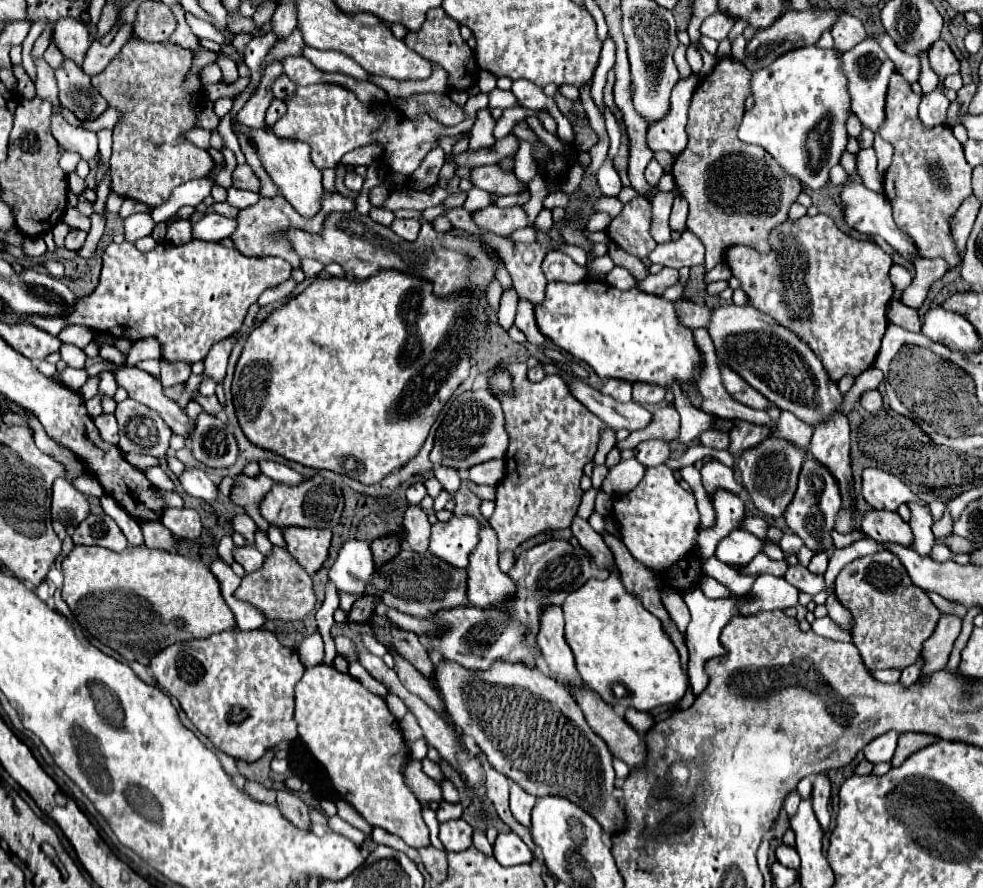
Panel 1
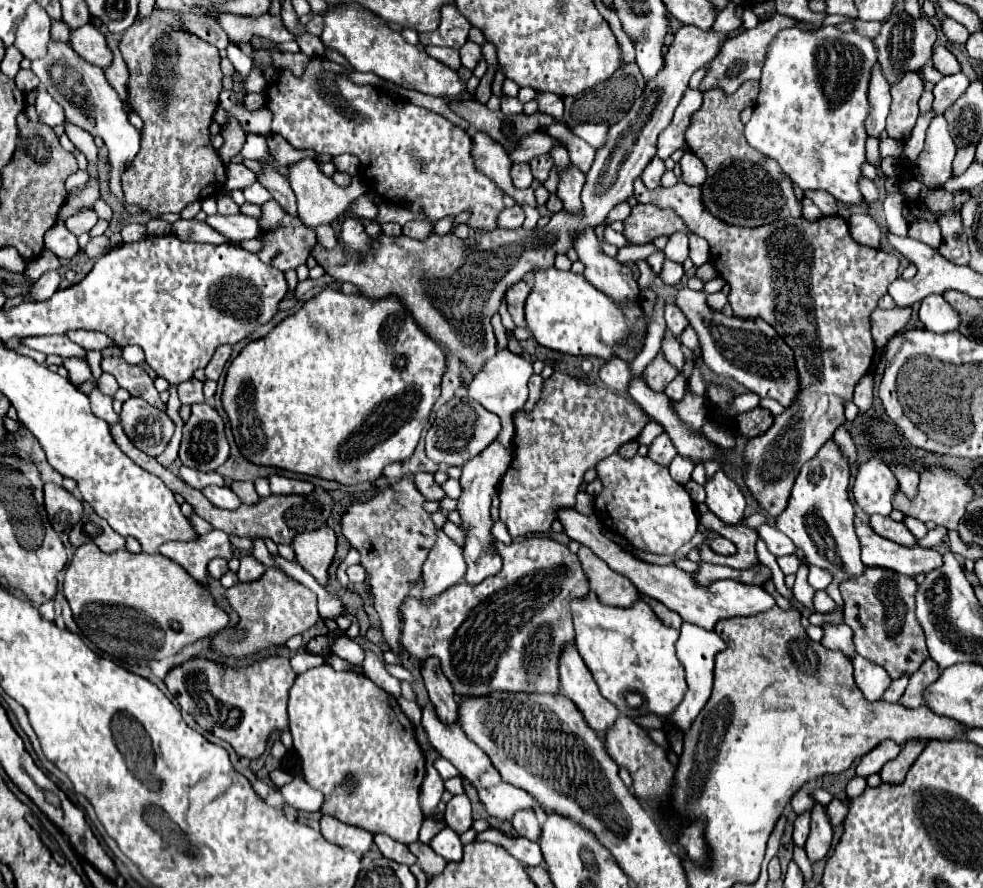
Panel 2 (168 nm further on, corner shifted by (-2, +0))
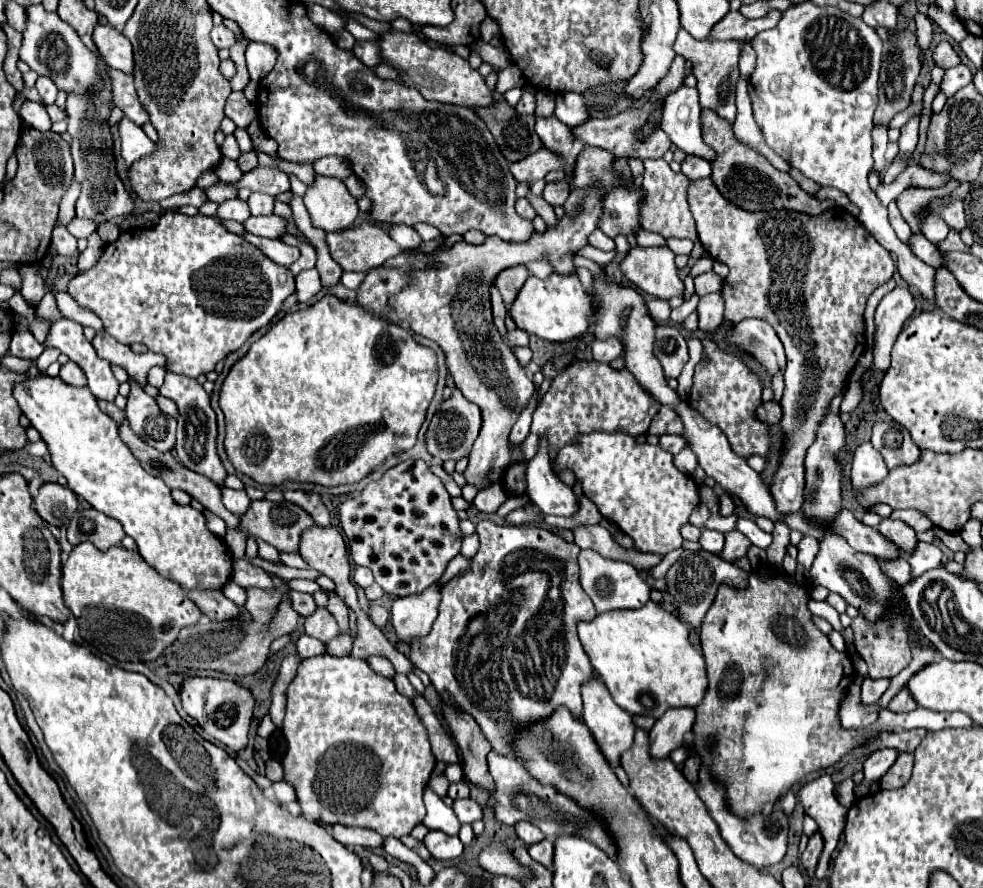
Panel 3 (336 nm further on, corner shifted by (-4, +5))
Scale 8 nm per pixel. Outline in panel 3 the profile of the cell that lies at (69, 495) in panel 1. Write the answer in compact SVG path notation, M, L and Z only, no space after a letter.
M44 483L34 499L34 507L44 521L54 527L64 527L68 519L76 513L78 499L70 487L58 483Z

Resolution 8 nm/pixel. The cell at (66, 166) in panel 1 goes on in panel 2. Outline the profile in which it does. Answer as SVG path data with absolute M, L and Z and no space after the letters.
M32 2L32 6L26 10L24 18L16 26L14 46L30 60L36 60L46 54L48 40L50 40L50 16L36 2Z

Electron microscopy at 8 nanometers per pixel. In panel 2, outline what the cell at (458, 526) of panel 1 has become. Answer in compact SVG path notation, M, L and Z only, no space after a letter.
M438 530L438 540L424 562L420 580L420 600L430 606L436 596L446 592L450 586L462 582L466 574L466 562L462 558L462 548L454 544L442 530Z

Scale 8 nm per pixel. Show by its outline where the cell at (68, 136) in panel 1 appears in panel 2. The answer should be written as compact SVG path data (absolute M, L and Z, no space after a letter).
M42 86L36 90L36 100L34 100L34 106L36 106L36 112L40 116L40 120L48 126L58 126L60 120L62 120L62 106L58 106L54 102L54 98L42 90Z

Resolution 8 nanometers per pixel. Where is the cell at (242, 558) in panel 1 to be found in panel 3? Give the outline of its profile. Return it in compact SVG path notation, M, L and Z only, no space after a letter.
M234 559L232 581L238 583L240 587L262 587L262 589L272 587L272 577L264 569L252 565L248 559Z

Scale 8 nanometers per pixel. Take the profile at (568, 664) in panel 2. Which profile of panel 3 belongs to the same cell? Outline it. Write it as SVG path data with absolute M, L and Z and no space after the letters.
M594 673L584 685L582 685L582 703L584 703L584 711L582 711L582 719L584 723L588 725L588 729L592 731L594 739L598 741L602 753L610 759L612 765L616 765L620 761L620 753L624 749L628 749L632 745L632 737L634 737L634 731L636 731L636 725L632 721L632 717L620 709L614 699L610 697L610 691L608 687L602 685L598 673Z

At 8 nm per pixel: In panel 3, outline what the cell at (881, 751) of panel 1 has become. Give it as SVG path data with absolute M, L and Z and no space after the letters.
M882 747L882 749L876 749L870 753L870 757L864 761L864 783L858 785L854 789L856 797L862 797L862 795L868 795L868 787L872 781L878 781L890 767L892 763L896 761L898 757L898 751L896 749L888 749L888 747Z

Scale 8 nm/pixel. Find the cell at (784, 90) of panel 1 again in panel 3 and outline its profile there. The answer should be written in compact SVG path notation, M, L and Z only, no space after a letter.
M804 1L788 9L774 29L758 33L752 39L752 47L758 55L758 61L752 77L748 79L748 95L752 101L756 125L760 127L768 147L774 153L778 153L784 161L788 161L790 167L796 167L818 185L828 185L844 191L848 199L860 209L860 225L864 225L884 249L896 253L898 271L902 279L910 287L918 289L922 297L934 305L936 269L912 255L908 245L896 237L894 229L888 223L886 207L878 201L876 193L868 185L868 173L874 163L870 131L874 125L874 111L878 105L878 71L882 63L882 39L860 17L852 17L834 7L816 7L812 1Z

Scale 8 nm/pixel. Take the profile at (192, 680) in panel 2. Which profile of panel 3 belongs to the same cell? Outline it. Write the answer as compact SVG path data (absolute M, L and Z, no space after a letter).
M184 677L180 697L184 711L194 717L212 739L224 743L232 751L242 751L248 745L248 731L256 707L256 699L248 687L226 679Z

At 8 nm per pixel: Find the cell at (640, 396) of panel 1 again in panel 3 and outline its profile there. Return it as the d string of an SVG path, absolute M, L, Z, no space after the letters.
M658 325L654 355L660 361L666 377L676 379L688 361L686 339L670 325Z

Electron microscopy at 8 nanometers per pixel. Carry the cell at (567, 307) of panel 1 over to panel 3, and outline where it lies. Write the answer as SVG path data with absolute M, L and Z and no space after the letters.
M552 273L546 279L538 279L530 275L520 289L516 301L510 307L510 315L514 317L516 325L524 329L530 335L536 335L540 339L552 341L552 343L564 343L578 337L584 337L590 329L590 317L594 313L592 297L582 287L576 273L572 275L560 275Z

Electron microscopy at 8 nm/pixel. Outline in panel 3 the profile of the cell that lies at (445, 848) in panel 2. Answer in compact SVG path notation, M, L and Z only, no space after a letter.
M430 831L424 837L424 845L428 847L428 851L432 853L434 859L442 859L442 861L450 861L462 855L462 841L458 837L450 837L444 831Z

